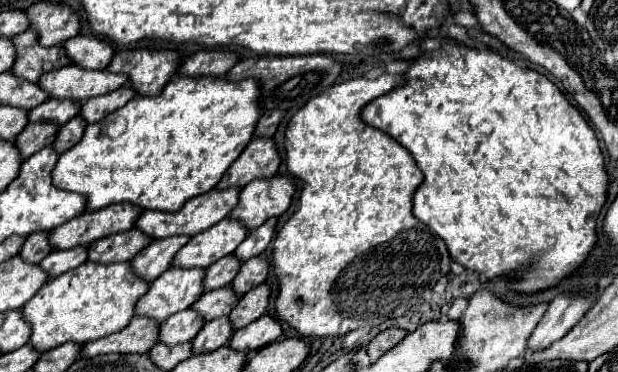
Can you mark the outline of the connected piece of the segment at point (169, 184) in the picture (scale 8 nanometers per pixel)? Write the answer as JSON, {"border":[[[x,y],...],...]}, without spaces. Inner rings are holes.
{"border":[[[176,74],[166,84],[162,94],[136,96],[122,110],[108,114],[102,122],[88,124],[82,140],[60,156],[52,178],[58,188],[84,194],[88,198],[86,210],[98,210],[118,202],[132,202],[142,206],[144,210],[176,212],[184,206],[186,200],[208,192],[220,182],[230,164],[252,140],[260,112],[260,86],[254,78],[230,82],[226,78],[192,78]],[[120,116],[126,120],[126,130],[120,136],[112,138],[108,134],[108,128]]]}

